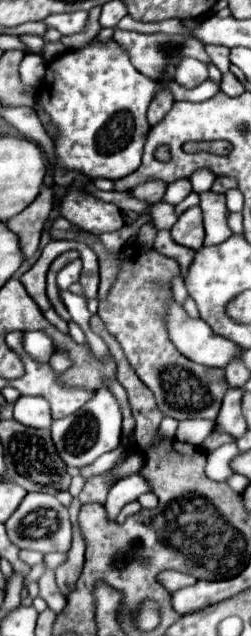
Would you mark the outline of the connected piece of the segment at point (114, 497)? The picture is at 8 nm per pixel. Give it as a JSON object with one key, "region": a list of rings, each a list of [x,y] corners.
{"region":[[[133,474],[133,476],[127,476],[127,478],[121,478],[111,490],[109,490],[109,496],[107,496],[107,504],[105,504],[105,510],[107,510],[107,518],[109,520],[115,520],[119,510],[127,504],[127,502],[133,502],[137,500],[141,494],[149,492],[149,486],[145,484],[145,480],[141,480],[141,476]]]}

